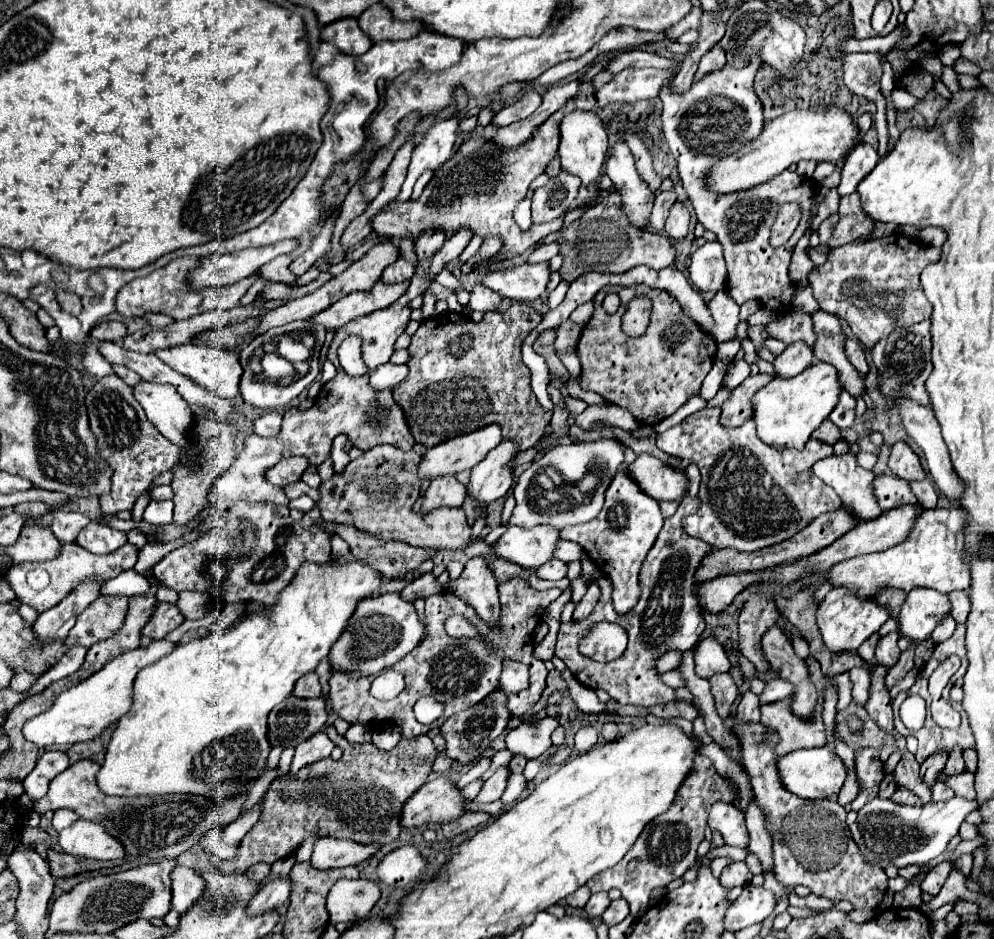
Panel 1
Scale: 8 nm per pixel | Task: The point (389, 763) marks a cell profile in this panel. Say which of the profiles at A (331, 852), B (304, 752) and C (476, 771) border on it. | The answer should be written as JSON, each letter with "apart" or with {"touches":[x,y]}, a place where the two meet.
{"A":{"touches":[351,840]},"B":{"touches":[309,763]},"C":"apart"}

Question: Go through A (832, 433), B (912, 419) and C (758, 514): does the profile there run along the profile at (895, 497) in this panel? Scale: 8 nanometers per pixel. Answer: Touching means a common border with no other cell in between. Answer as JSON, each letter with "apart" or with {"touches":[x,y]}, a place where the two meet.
{"A":"apart","B":"apart","C":"apart"}

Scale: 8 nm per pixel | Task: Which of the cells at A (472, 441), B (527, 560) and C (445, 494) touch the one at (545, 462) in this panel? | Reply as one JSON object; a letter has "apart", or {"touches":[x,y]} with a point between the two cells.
{"A":"apart","B":{"touches":[535,526]},"C":"apart"}

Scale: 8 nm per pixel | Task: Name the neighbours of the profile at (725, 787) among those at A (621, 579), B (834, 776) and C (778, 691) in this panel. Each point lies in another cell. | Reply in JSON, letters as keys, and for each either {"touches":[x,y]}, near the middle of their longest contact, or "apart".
{"A":"apart","B":"apart","C":"apart"}

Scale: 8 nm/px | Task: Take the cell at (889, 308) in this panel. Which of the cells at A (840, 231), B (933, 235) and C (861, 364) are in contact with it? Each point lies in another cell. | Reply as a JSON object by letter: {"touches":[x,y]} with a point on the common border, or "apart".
{"A":{"touches":[845,243]},"B":{"touches":[928,244]},"C":{"touches":[861,343]}}

